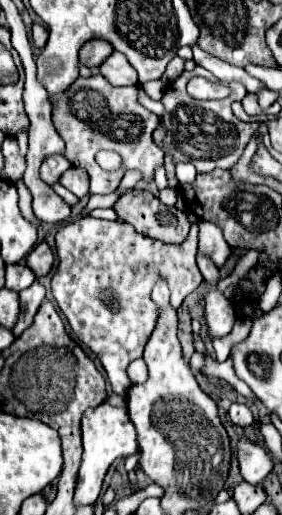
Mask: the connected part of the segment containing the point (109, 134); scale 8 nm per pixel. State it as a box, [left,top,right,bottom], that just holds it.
[53,74,163,194]

